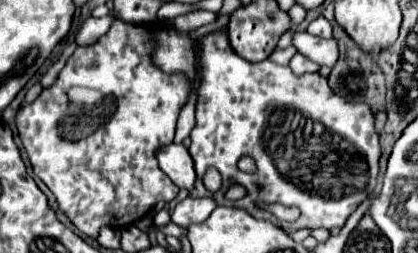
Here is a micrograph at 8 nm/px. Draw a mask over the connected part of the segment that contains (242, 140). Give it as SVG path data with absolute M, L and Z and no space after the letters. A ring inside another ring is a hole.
M225 30L207 34L205 38L197 40L199 46L199 100L197 100L197 124L191 130L191 146L189 154L195 162L197 182L189 196L201 198L211 196L217 200L219 206L235 206L247 210L255 218L269 220L283 228L287 234L299 228L333 228L343 226L345 220L357 210L357 206L373 192L377 172L379 172L379 134L375 132L373 114L369 106L347 102L335 96L327 84L327 78L321 74L303 74L297 76L291 72L289 66L279 66L269 60L269 64L251 64L245 58L237 56L231 48L229 36ZM247 154L255 158L257 172L245 174L239 172L237 160ZM209 166L215 166L223 176L223 186L217 192L209 192L201 178ZM231 184L241 184L247 188L247 198L231 202L225 198L225 192ZM255 204L283 204L283 206L297 206L301 210L299 220L295 222L281 222L269 210L261 210Z

